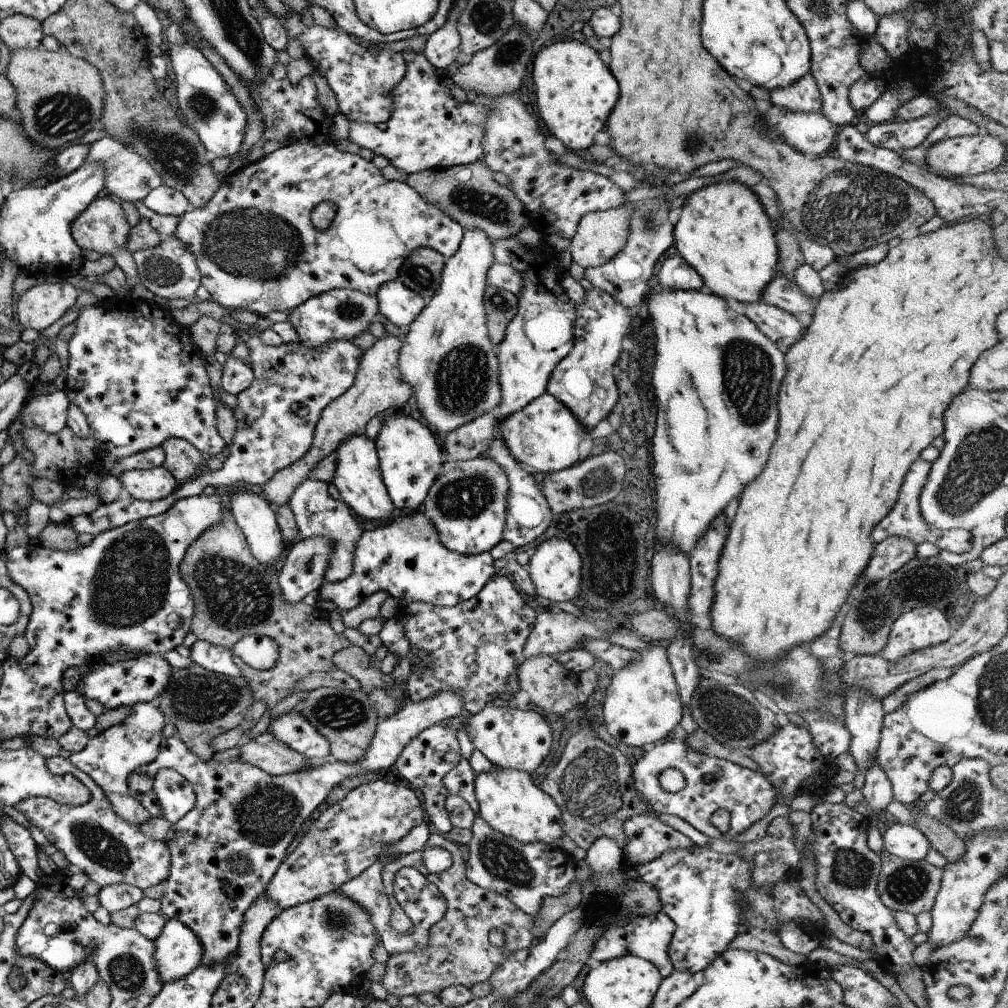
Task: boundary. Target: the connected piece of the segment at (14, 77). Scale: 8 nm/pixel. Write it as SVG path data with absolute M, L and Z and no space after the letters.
M44 47L16 48L6 73L16 90L24 134L50 150L80 140L100 125L104 110L104 83L100 71L87 60L71 55L65 47L56 52Z

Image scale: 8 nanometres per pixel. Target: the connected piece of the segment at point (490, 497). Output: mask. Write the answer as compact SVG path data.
M486 454L465 461L445 459L423 502L423 513L436 526L440 542L448 550L458 554L489 552L502 540L508 490L508 474Z

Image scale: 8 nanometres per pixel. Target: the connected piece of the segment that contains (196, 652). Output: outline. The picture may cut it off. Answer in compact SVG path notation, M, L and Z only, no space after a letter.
M196 640L188 649L191 653L191 660L198 666L216 672L216 674L226 674L232 678L245 678L244 674L240 672L240 668L232 660L233 651L204 640Z

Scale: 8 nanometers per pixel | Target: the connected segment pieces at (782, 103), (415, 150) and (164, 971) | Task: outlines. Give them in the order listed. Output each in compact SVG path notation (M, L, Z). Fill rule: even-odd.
M811 72L786 88L770 91L770 101L788 112L818 112L822 107L818 84Z
M402 52L406 62L406 74L402 82L392 90L394 112L387 122L387 129L382 131L366 122L350 122L350 140L362 149L368 149L376 156L387 158L394 168L407 175L424 170L438 170L448 167L474 164L484 158L484 124L488 122L488 112L470 100L458 102L448 88L442 86L436 68L430 64L423 52Z
M176 918L167 919L154 944L154 962L162 984L182 980L201 965L204 949L199 937Z

